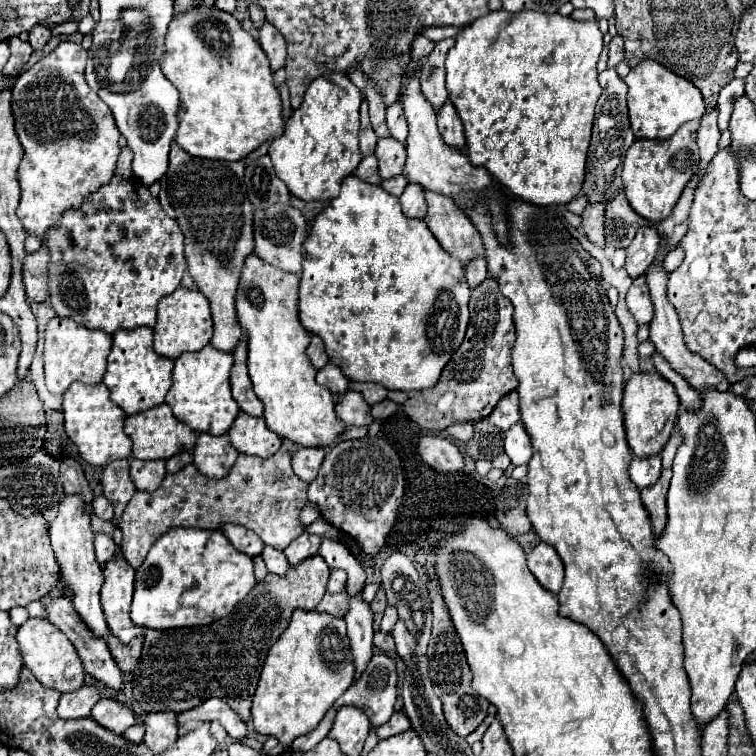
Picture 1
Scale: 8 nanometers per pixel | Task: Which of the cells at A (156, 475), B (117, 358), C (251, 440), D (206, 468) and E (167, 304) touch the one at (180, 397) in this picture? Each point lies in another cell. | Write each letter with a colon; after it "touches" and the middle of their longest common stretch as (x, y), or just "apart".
A: apart
B: touches (171, 380)
C: touches (232, 421)
D: touches (212, 433)
E: touches (191, 351)

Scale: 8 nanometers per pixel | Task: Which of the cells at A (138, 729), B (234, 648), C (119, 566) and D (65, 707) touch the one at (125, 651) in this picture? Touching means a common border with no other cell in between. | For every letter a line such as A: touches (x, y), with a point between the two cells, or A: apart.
A: apart
B: touches (139, 656)
C: touches (123, 642)
D: apart

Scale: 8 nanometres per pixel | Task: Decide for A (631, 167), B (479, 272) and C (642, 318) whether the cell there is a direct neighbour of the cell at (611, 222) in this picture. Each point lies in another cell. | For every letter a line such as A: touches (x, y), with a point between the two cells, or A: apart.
A: touches (634, 209)
B: apart
C: apart

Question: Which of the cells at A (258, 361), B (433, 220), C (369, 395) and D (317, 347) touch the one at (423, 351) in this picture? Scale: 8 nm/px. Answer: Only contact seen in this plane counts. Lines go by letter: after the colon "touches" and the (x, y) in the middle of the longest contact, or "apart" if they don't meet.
A: touches (297, 308)
B: touches (440, 244)
C: touches (369, 381)
D: touches (323, 345)

